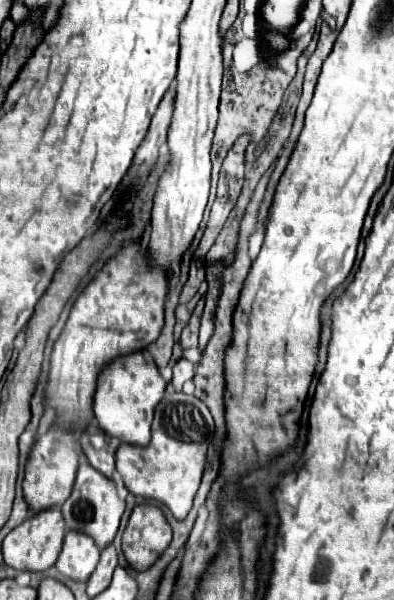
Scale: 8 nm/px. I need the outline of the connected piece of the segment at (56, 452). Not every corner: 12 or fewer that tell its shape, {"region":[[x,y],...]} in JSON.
{"region":[[50,427],[32,445],[24,501],[58,507],[78,471],[74,435]]}

